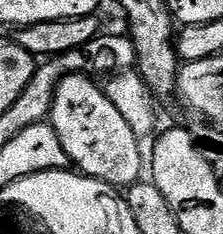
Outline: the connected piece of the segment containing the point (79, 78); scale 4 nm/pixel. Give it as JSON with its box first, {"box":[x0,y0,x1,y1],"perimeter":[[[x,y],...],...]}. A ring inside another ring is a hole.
{"box":[49,73,145,187],"perimeter":[[[73,73],[61,79],[55,88],[51,104],[49,124],[57,131],[61,147],[68,162],[85,177],[103,181],[116,187],[130,187],[145,173],[145,153],[139,150],[141,141],[118,113],[117,107],[109,103],[106,92],[99,89],[83,73]]]}

